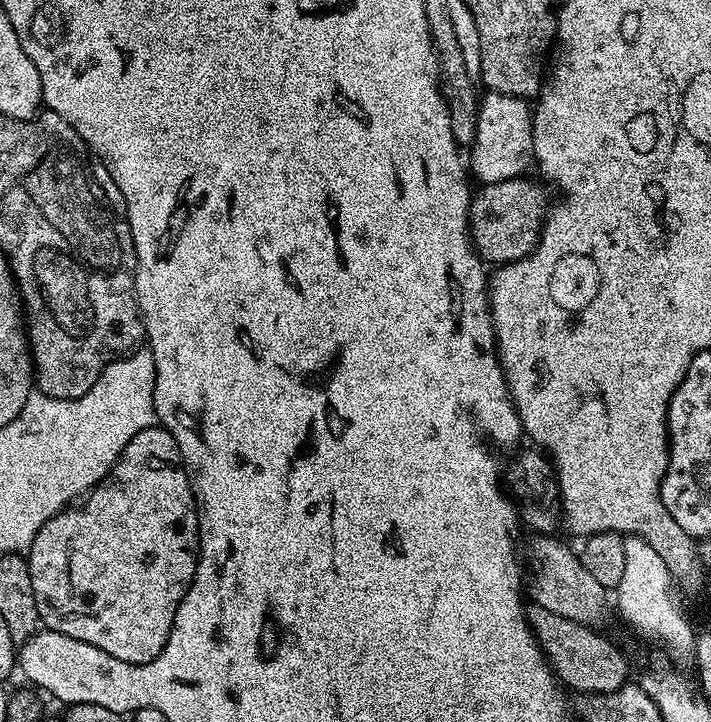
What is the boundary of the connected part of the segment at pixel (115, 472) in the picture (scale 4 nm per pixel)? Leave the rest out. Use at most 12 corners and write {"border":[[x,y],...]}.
{"border":[[162,426],[27,550],[49,632],[162,654],[200,523]]}

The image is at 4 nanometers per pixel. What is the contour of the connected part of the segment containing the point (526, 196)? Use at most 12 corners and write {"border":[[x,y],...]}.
{"border":[[521,175],[477,187],[468,230],[499,266],[536,249],[544,192]]}

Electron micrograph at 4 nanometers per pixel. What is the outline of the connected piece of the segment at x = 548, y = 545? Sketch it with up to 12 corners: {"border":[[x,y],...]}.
{"border":[[552,534],[528,544],[531,599],[599,629],[610,592]]}

